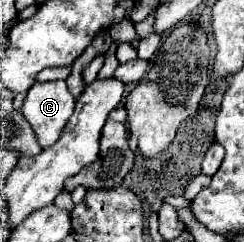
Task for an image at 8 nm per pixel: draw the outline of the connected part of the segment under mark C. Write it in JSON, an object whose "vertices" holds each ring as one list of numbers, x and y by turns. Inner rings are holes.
{"vertices":[[65,81,35,83,21,107,23,117,35,131,41,149,51,147,59,137,75,109,75,99,67,91]]}

